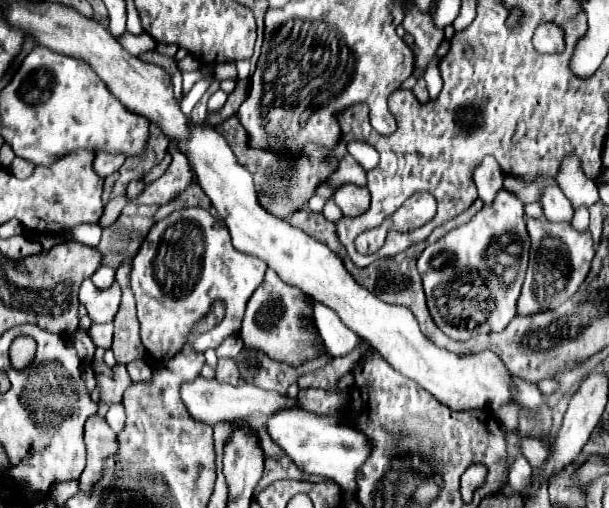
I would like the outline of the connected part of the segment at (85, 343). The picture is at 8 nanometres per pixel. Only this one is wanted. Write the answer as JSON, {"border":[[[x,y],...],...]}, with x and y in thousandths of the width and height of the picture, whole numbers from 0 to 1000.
{"border":[[[125,652],[125,656],[118,659],[118,667],[122,667],[122,683],[125,683],[125,691],[131,695],[131,703],[138,703],[138,711],[148,711],[151,699],[154,699],[154,691],[158,691],[151,667],[148,667],[138,652]]]}

